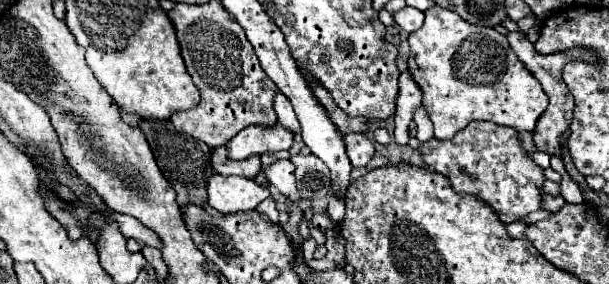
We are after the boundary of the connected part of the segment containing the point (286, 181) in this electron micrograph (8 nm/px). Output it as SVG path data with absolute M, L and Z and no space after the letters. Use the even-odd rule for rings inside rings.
M278 160L266 170L266 178L270 184L274 184L286 198L298 200L298 190L296 190L296 174L294 174L294 164L290 160Z

